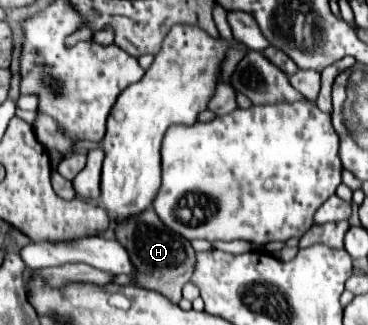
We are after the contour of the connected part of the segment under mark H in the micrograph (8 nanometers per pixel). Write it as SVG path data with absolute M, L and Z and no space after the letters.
M147 209L145 213L141 213L141 217L133 217L133 221L129 221L129 225L121 225L121 229L117 229L115 235L117 235L117 241L129 253L129 259L135 267L135 275L133 275L135 285L139 285L143 289L153 289L153 291L161 293L163 297L167 297L171 303L179 303L181 289L193 273L195 251L185 237L181 237L179 233L165 227L153 215L157 215L157 213L153 209Z

